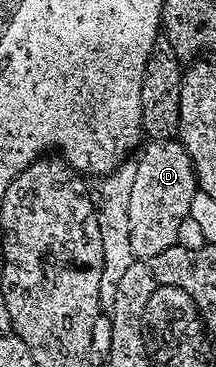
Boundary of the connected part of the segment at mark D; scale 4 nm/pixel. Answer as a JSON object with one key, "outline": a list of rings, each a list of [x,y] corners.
{"outline":[[[180,139],[165,140],[158,148],[149,148],[138,159],[138,170],[131,191],[131,250],[138,261],[150,260],[177,244],[179,228],[189,219],[189,207],[198,191],[193,159],[184,150]]]}

